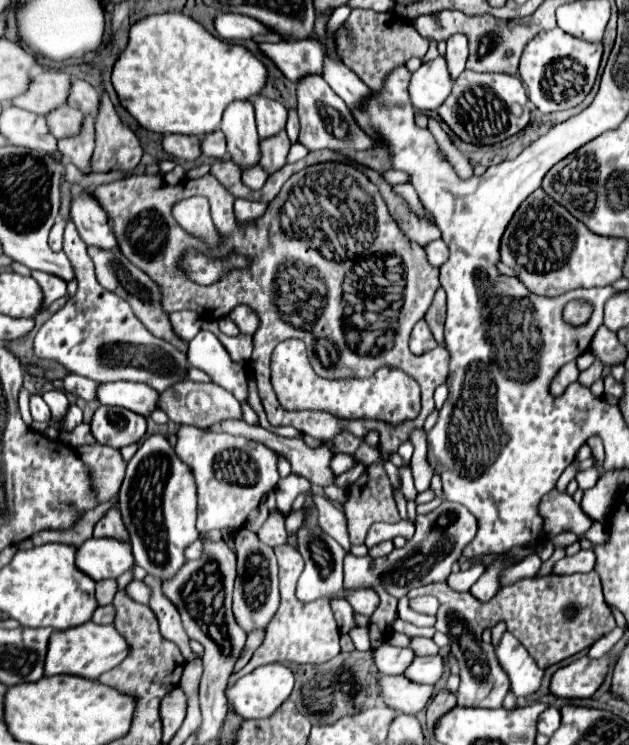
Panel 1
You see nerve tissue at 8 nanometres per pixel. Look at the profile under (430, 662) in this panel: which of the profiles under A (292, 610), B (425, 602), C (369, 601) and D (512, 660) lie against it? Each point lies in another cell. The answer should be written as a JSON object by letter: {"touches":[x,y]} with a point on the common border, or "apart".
{"A":"apart","B":"apart","C":"apart","D":"apart"}

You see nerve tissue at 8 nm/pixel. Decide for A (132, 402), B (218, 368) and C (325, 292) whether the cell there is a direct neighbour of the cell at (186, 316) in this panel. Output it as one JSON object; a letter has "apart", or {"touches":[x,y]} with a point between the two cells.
{"A":"apart","B":{"touches":[195,335]},"C":{"touches":[189,309]}}

